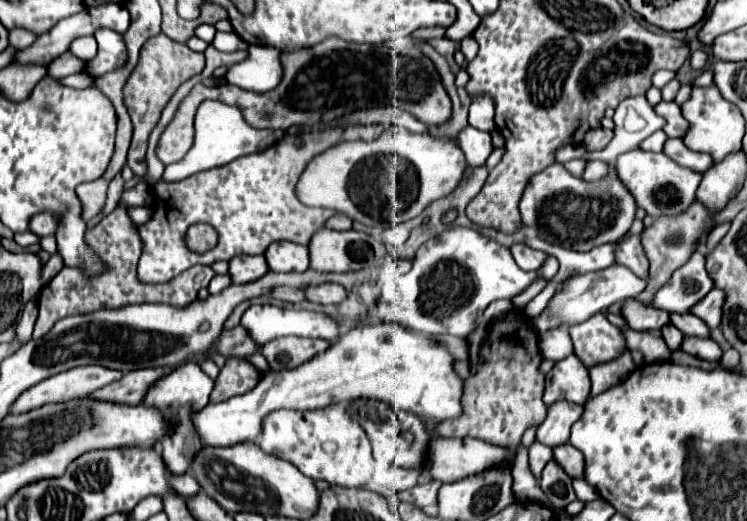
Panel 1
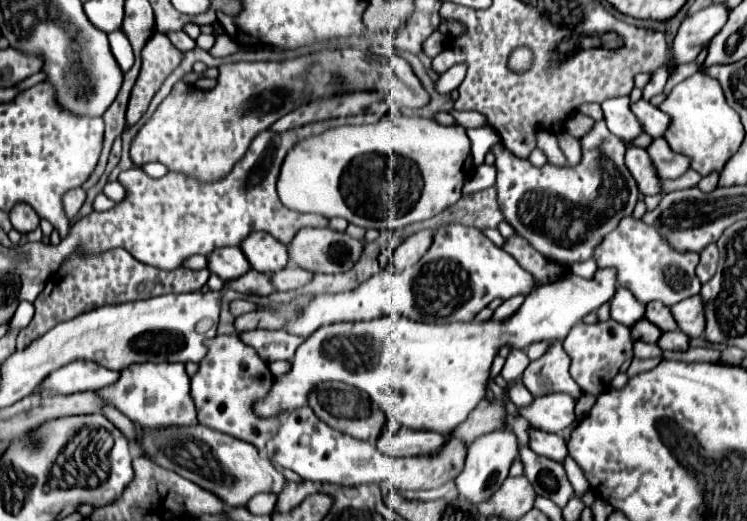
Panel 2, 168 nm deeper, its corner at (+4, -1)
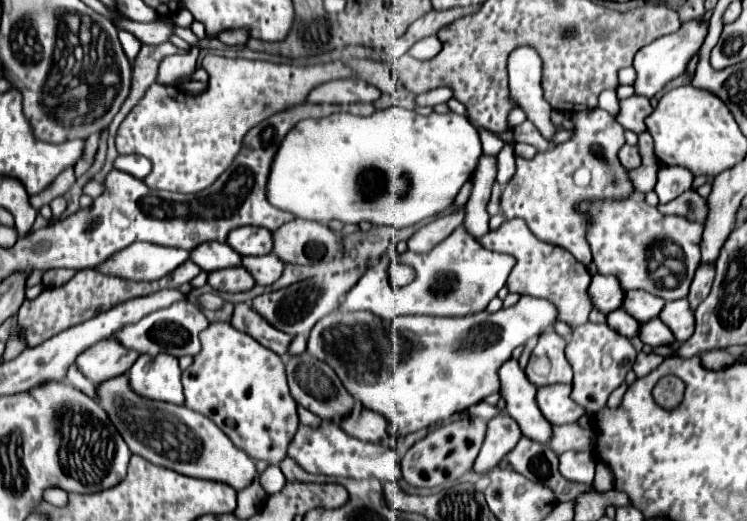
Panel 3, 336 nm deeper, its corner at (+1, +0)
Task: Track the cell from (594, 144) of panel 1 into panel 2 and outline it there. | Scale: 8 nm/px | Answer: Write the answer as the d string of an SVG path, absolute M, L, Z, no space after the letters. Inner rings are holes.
M605 120L595 122L591 132L581 138L581 162L577 166L551 166L545 164L541 168L533 166L529 160L521 160L513 156L503 144L493 146L493 154L497 156L495 166L497 166L497 202L499 208L505 216L505 220L515 228L519 236L525 236L531 246L539 252L543 252L551 260L559 260L565 264L575 264L575 262L585 262L593 256L595 246L603 236L607 236L623 216L629 216L639 200L639 190L637 184L627 172L627 166L623 162L627 144L609 132Z

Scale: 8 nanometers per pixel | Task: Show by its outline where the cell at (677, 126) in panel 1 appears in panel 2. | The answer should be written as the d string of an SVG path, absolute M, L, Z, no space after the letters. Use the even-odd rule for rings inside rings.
M637 100L631 104L631 112L637 116L641 128L645 134L649 134L651 138L655 136L663 136L665 130L669 128L669 118L659 112L657 106L651 106L649 102L645 100Z

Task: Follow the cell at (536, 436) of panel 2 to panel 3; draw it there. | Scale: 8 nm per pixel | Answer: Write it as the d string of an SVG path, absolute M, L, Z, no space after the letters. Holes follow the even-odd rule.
M508 359L498 373L502 383L500 393L506 399L506 411L520 425L522 435L538 443L550 443L552 425L546 423L534 399L538 389L528 383L524 371L518 367L518 361Z

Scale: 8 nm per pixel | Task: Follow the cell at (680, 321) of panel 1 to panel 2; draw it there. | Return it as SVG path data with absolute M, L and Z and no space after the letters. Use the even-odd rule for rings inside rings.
M649 302L645 306L645 320L655 324L659 330L677 330L677 324L675 324L669 308L659 302Z

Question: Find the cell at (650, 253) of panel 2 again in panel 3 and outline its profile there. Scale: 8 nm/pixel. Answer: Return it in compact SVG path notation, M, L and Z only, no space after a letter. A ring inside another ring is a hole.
M638 191L632 193L630 199L626 199L626 201L596 203L594 207L588 207L586 203L582 203L580 211L584 213L584 209L590 209L590 213L592 213L592 227L588 229L588 243L590 243L592 257L594 257L594 263L596 263L600 275L618 277L620 285L626 287L626 291L644 289L666 301L684 299L688 295L694 271L700 265L702 227L698 223L686 221L676 215L662 215L656 207L646 205L644 195Z

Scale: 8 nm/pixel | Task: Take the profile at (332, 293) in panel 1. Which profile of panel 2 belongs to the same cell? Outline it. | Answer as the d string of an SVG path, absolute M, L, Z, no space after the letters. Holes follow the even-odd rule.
M287 264L285 268L271 274L271 282L277 290L295 290L295 288L303 286L305 282L309 282L311 276L313 276L311 272L307 272L303 268L295 268L293 264Z

